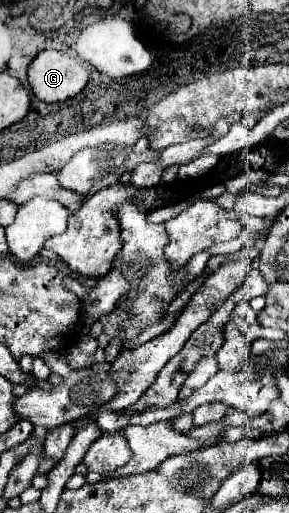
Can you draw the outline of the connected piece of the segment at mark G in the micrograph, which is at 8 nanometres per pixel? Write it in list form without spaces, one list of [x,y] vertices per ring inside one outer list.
[[[40,51],[28,67],[28,83],[34,95],[46,103],[58,103],[78,95],[88,81],[88,65],[62,51]]]

